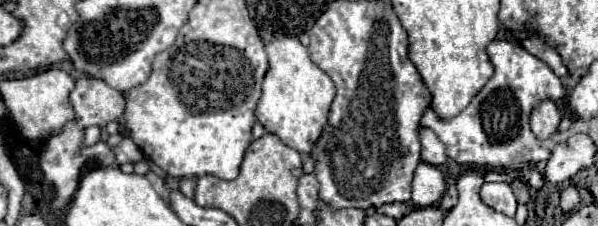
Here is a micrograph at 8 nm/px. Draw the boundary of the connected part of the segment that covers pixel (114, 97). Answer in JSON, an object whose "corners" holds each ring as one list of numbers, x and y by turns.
{"corners":[[79,78,71,92,71,104,75,116,83,128,107,126,109,122,121,122,125,112,125,96,97,78]]}

